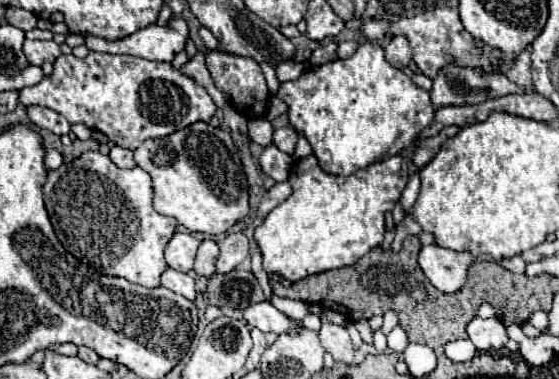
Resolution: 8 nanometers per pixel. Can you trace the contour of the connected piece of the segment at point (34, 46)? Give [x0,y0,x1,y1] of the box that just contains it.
[23,40,61,66]

